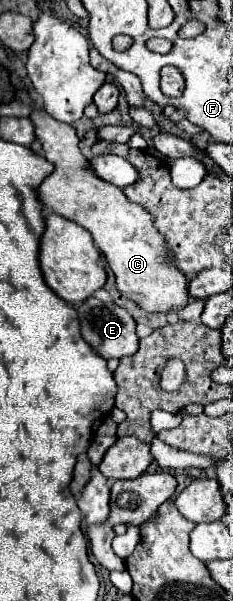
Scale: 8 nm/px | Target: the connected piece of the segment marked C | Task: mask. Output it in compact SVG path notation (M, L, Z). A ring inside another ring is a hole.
M34 107L34 113L30 115L30 119L36 125L36 137L40 139L42 147L44 147L44 157L56 167L54 173L48 175L44 179L44 183L40 185L40 189L38 189L40 201L44 201L44 209L52 211L56 215L62 215L66 219L72 219L74 223L82 225L84 229L88 229L92 233L94 243L98 245L102 255L106 255L106 261L108 261L110 269L116 275L118 291L124 297L128 297L130 301L134 301L142 311L146 311L146 313L172 313L172 311L178 313L178 311L182 311L188 305L188 299L190 299L188 297L188 279L176 267L176 261L174 261L172 251L168 249L168 245L164 241L164 235L154 225L152 213L148 213L144 207L128 201L126 195L122 193L122 189L118 189L112 183L106 183L106 181L98 179L88 169L88 161L80 153L80 147L78 147L76 131L68 123L60 123L56 119L48 117L48 113L44 113L36 107Z

